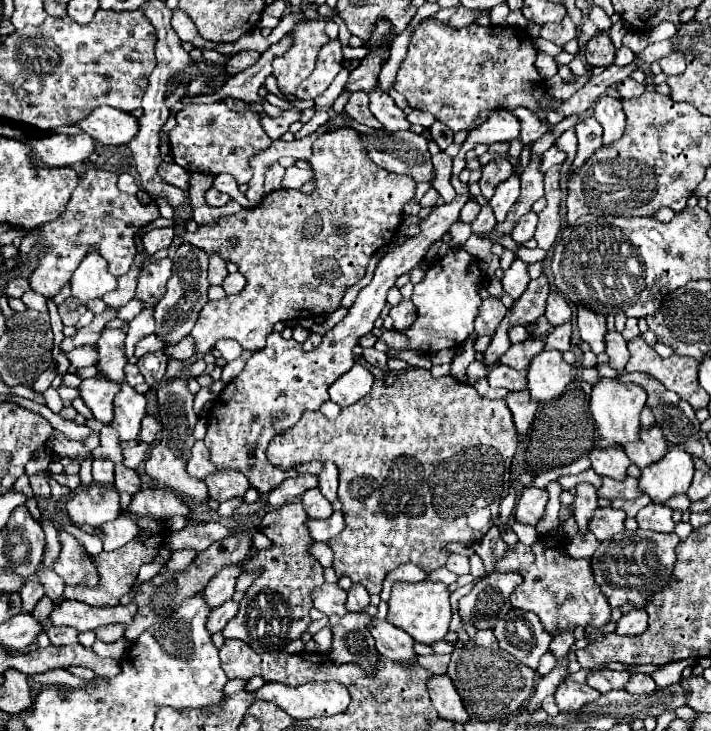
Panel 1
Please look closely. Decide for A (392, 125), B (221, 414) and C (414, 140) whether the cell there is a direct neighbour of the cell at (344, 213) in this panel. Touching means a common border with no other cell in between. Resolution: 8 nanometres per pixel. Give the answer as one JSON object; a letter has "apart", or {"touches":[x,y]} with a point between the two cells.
{"A":"apart","B":{"touches":[265,343]},"C":{"touches":[383,167]}}

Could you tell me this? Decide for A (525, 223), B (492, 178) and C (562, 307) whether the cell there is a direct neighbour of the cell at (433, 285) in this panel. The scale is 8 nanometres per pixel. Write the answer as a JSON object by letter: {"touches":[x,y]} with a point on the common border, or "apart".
{"A":"apart","B":"apart","C":"apart"}

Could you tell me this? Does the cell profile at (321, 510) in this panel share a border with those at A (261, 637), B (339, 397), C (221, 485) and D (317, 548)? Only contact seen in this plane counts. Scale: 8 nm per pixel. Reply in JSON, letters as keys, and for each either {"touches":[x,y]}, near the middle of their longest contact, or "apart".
{"A":{"touches":[303,506]},"B":"apart","C":"apart","D":"apart"}

